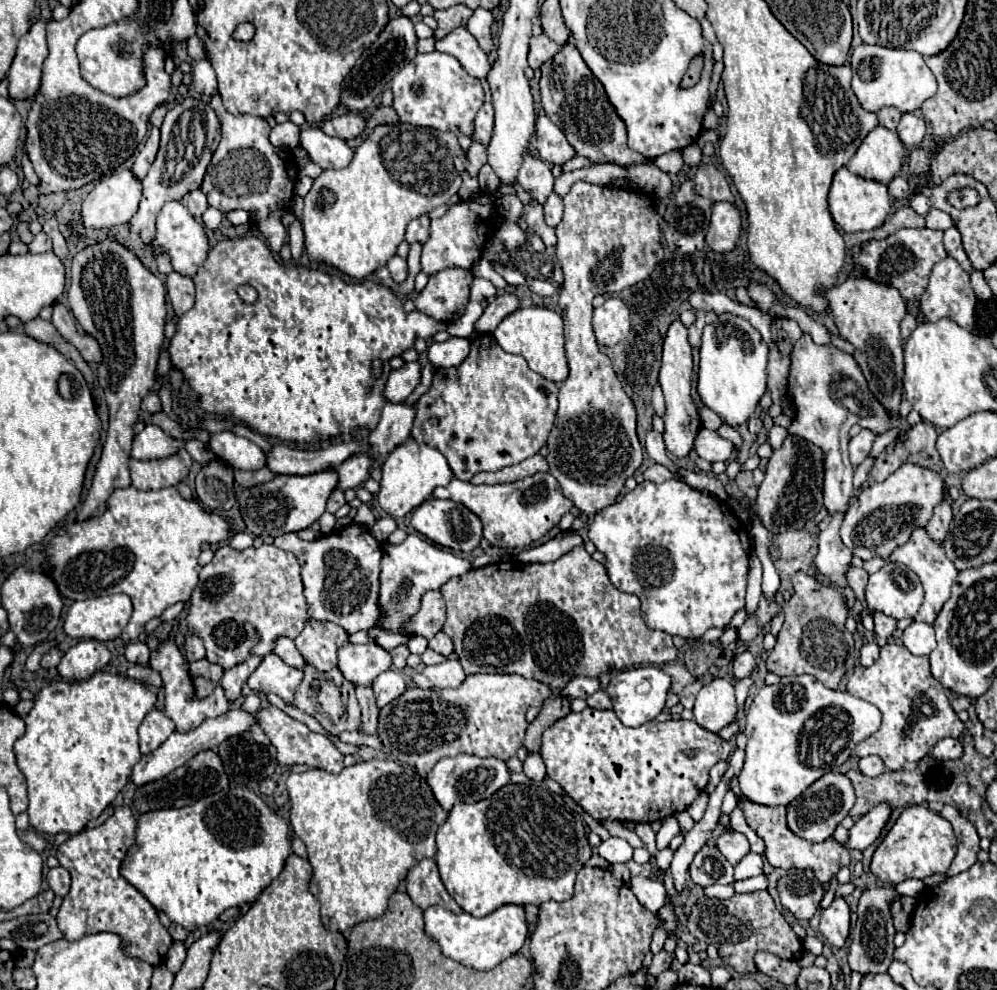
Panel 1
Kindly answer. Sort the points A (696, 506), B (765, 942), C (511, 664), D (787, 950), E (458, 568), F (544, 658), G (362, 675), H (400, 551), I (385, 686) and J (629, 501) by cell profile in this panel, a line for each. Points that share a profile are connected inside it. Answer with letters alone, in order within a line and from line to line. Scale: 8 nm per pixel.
A J
B D
C F
E H
G
I

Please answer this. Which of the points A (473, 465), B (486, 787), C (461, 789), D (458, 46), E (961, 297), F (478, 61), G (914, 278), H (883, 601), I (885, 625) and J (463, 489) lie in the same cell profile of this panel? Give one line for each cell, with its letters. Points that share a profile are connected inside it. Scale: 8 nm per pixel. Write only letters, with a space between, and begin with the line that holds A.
A
B C
D F
E
G
H
I
J

